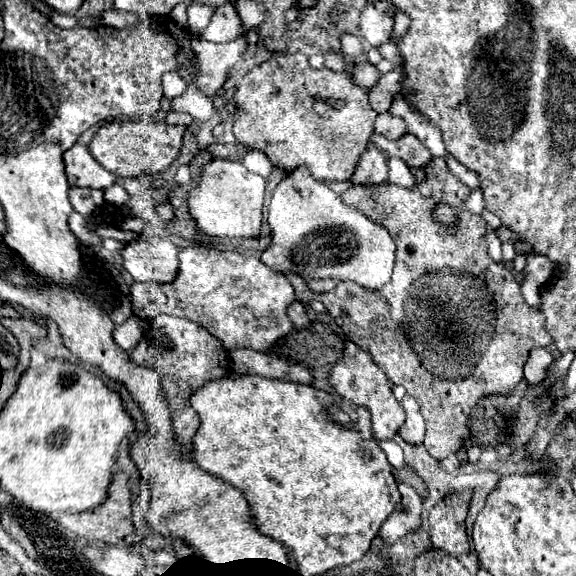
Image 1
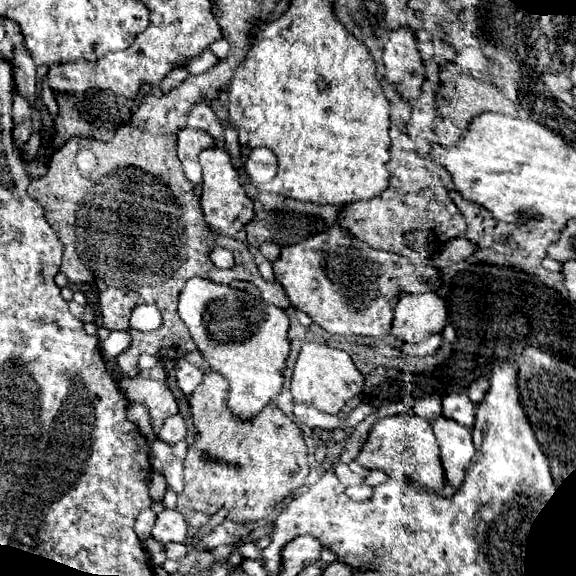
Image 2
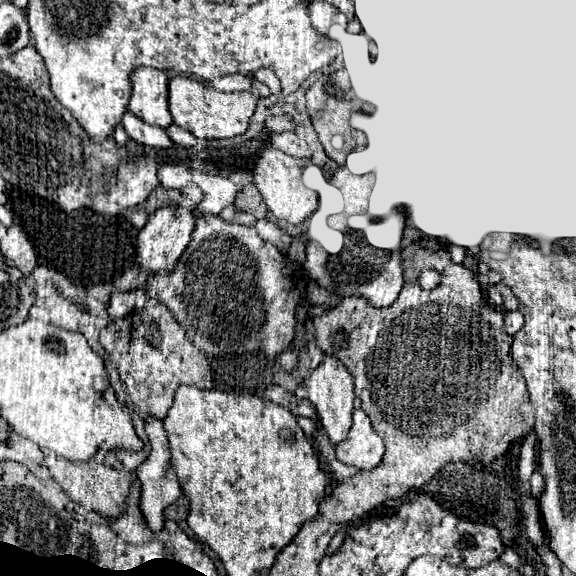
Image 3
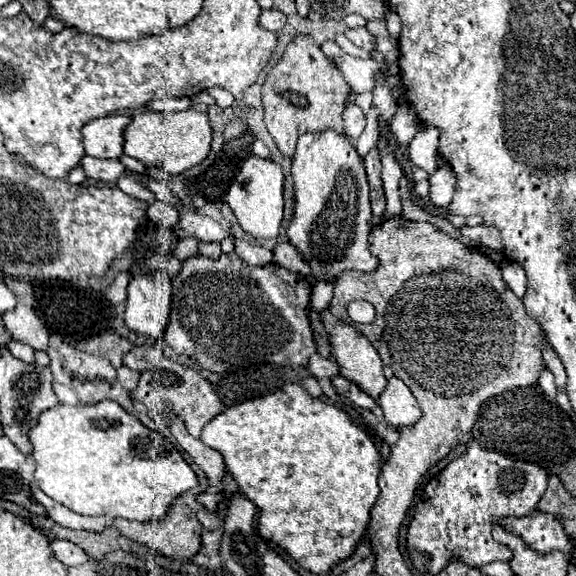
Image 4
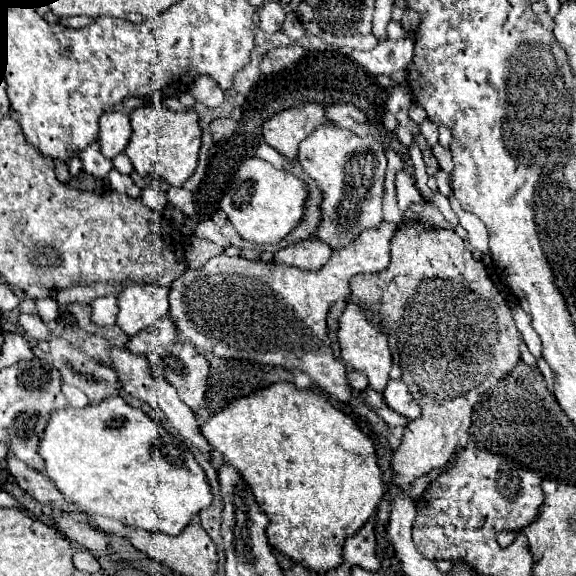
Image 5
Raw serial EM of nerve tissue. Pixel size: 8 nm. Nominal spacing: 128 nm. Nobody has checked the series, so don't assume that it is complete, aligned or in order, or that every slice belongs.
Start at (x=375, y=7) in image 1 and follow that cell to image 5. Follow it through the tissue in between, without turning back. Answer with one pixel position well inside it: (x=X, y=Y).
(x=390, y=56)

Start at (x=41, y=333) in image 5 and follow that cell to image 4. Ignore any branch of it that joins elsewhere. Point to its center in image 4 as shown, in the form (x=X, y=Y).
(x=25, y=324)

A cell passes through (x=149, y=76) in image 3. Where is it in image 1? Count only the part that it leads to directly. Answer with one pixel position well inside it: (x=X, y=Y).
(x=86, y=173)

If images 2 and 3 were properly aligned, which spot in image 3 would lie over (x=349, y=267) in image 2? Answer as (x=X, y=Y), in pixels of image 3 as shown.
(x=218, y=306)

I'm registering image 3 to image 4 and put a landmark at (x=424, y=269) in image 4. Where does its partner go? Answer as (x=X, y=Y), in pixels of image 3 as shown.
(x=432, y=302)

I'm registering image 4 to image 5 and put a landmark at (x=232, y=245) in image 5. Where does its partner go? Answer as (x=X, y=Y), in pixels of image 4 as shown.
(x=236, y=242)

